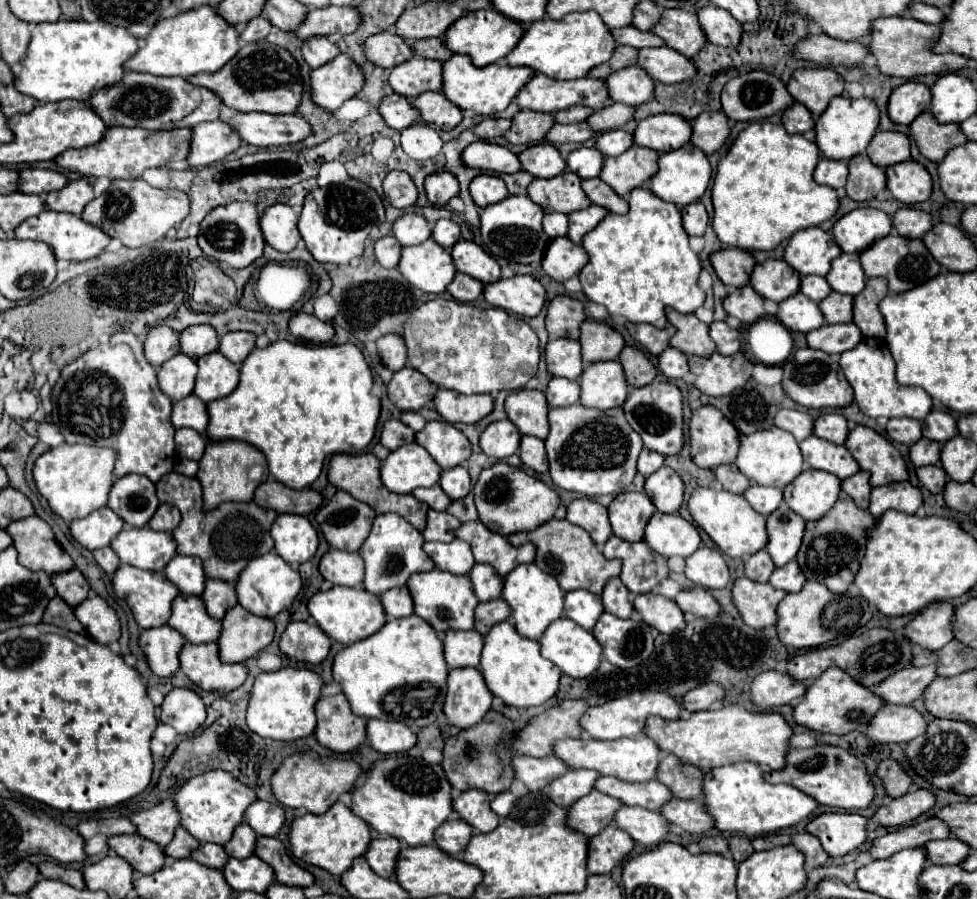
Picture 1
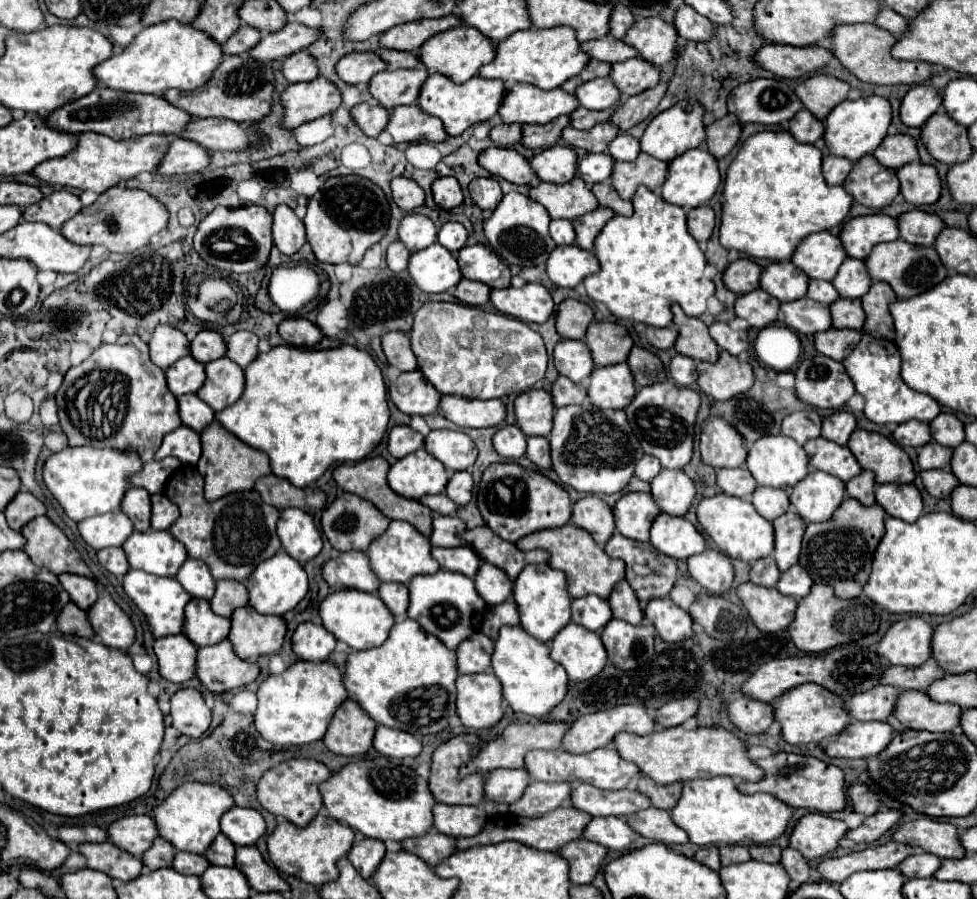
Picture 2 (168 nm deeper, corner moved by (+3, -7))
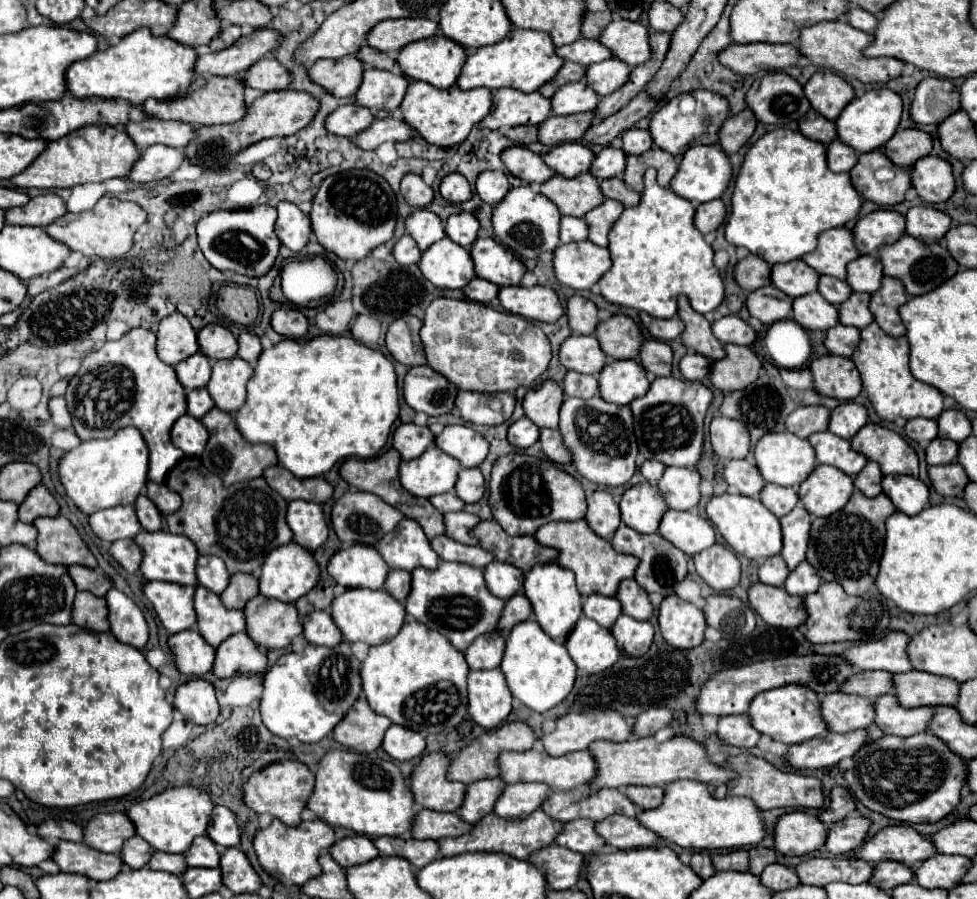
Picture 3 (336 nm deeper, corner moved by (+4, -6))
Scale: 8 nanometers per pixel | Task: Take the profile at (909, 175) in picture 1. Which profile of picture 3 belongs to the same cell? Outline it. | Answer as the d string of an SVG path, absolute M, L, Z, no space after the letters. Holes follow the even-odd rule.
M938 156L920 158L912 166L912 180L914 180L914 190L928 204L946 202L956 188L950 162Z

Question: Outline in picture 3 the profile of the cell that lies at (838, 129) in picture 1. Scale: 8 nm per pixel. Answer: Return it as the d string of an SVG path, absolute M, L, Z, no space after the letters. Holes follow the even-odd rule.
M874 88L868 90L864 96L854 98L840 114L840 118L836 120L836 128L838 128L838 138L842 142L848 142L848 146L852 146L858 152L872 152L880 146L884 146L896 132L900 118L902 118L902 110L904 110L904 102L900 98L900 94L892 92L890 88Z

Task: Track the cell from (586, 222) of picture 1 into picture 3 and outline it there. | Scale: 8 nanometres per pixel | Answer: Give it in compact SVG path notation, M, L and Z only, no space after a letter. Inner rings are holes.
M606 200L604 204L590 210L584 216L586 224L590 226L590 240L598 246L608 246L608 232L622 212L624 212L624 206L622 202L616 202L616 200Z

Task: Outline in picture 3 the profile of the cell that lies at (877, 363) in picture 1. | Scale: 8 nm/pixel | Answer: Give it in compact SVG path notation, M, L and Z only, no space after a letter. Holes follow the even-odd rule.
M872 322L862 330L862 340L856 352L852 354L852 362L860 370L860 378L868 392L868 400L872 402L876 414L882 420L896 420L896 418L910 420L916 416L938 418L944 410L944 394L938 388L924 384L912 376L908 356L910 346L906 336L892 338L876 322Z

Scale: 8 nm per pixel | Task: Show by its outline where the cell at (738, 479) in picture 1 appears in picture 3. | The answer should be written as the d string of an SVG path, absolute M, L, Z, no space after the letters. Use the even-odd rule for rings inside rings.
M730 460L724 468L724 478L730 486L736 486L740 494L758 498L762 488L766 486L766 480L762 478L760 470L750 460Z

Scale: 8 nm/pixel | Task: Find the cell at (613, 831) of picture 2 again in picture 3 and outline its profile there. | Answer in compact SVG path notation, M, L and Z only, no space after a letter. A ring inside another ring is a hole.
M588 820L566 822L562 826L562 832L556 836L556 844L564 846L568 850L580 852L580 854L598 852L604 848L604 842L600 842L600 838L596 838L594 824Z

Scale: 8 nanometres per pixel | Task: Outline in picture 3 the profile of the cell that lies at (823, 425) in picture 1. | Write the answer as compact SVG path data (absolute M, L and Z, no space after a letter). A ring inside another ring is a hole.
M844 402L830 414L828 430L840 438L850 440L864 424L868 424L868 410L856 402Z

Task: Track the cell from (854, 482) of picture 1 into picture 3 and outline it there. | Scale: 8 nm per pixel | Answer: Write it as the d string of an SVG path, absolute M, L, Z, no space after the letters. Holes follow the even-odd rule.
M868 462L868 464L864 466L864 470L854 478L854 486L856 486L856 490L860 490L864 496L874 498L874 496L878 496L878 494L882 492L882 486L880 486L882 478L884 478L884 474L882 474L880 466L878 466L876 462Z

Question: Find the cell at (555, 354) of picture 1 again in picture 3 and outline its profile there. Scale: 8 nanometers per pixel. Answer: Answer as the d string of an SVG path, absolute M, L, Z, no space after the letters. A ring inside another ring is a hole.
M572 334L560 348L560 362L568 370L582 374L598 374L606 364L606 354L600 350L596 336L576 336Z

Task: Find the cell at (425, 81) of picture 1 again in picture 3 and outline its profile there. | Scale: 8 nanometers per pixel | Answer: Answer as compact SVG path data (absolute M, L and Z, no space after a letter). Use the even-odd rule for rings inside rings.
M368 68L362 74L362 84L354 98L358 106L368 110L396 110L402 102L402 94L408 88L408 80L402 74Z

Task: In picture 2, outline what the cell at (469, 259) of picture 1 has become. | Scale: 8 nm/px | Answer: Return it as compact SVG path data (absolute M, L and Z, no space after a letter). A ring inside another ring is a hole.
M465 245L457 253L457 261L463 277L471 281L481 281L491 289L509 287L511 271L509 267L493 255L485 245Z

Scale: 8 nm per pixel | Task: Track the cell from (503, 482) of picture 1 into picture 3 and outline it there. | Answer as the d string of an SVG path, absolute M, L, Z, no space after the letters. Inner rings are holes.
M512 452L494 462L490 478L490 508L494 520L508 536L522 536L534 534L548 522L582 520L586 516L586 496L582 484L564 470L556 468L550 460Z

